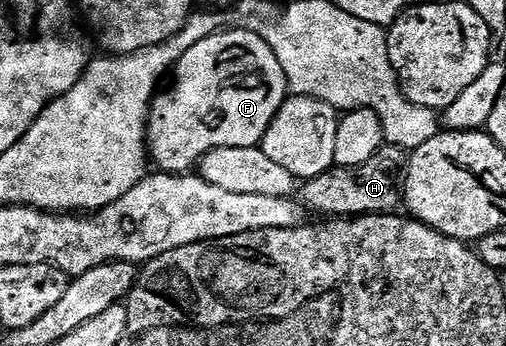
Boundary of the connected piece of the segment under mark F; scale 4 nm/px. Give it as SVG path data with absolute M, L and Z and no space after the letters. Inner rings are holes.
M224 29L209 39L201 39L197 47L189 47L173 70L175 90L156 96L147 119L149 157L165 173L190 174L209 151L221 147L256 147L262 142L269 123L289 96L287 76L273 55L273 47L244 29Z

